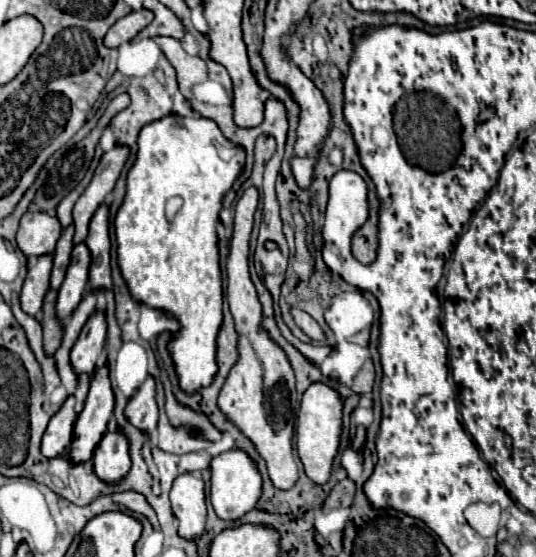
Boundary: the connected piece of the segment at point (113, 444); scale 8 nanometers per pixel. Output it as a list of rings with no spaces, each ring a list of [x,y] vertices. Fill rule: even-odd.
[[[121,429],[107,431],[93,453],[95,473],[103,481],[119,481],[131,467],[129,439]]]

